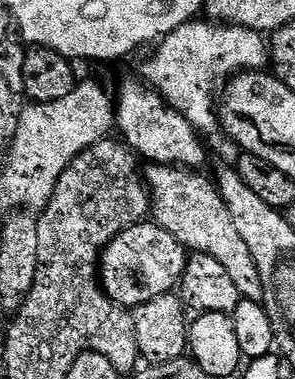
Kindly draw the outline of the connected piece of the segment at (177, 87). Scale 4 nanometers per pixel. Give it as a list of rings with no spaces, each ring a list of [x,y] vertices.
[[[196,18],[170,32],[158,41],[155,50],[143,64],[142,79],[200,134],[217,128],[215,83],[241,72],[266,69],[269,64],[269,44],[264,33],[242,28],[240,24],[208,22],[203,18]]]

